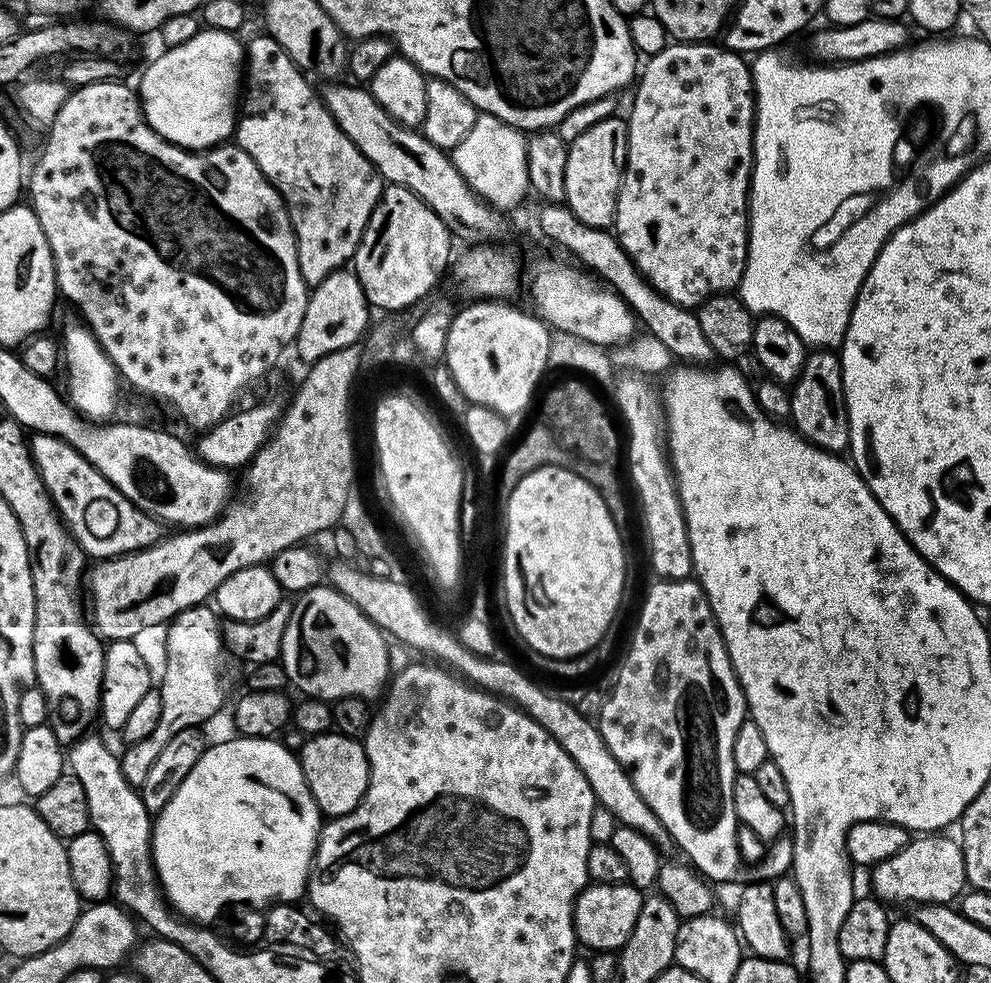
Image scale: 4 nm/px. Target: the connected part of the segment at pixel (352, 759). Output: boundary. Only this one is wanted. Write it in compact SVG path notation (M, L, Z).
M339 734L313 735L304 741L305 744L298 748L300 768L321 813L328 818L350 814L360 805L368 789L368 756L363 743Z

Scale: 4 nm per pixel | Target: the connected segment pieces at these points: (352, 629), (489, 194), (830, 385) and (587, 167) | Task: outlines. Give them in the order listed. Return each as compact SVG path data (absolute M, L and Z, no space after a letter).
M312 587L303 593L291 607L292 612L300 612L300 616L308 616L308 624L300 624L308 636L312 636L312 652L308 652L308 664L304 664L304 672L300 676L308 676L299 691L308 698L319 698L327 702L341 700L343 696L357 696L360 699L373 699L373 695L385 687L390 676L388 668L388 643L385 633L345 593L324 587Z
M477 115L470 133L451 153L450 159L464 176L464 183L489 206L508 210L511 204L522 203L524 191L529 191L528 140L519 129L501 123L496 116Z
M809 351L799 375L791 385L790 395L790 420L795 431L809 444L814 444L825 452L844 454L849 451L848 407L844 405L844 371L840 368L840 357L835 351Z
M573 139L567 151L564 192L567 207L584 225L609 229L615 221L616 199L620 193L620 181L624 179L624 163L628 150L618 150L616 144L610 144L608 150L578 150L578 142Z

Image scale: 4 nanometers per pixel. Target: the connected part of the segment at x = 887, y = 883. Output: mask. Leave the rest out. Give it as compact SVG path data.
M924 834L919 838L909 839L908 845L894 858L875 865L872 872L872 888L881 901L892 904L929 904L953 903L952 899L966 888L966 870L964 852L955 839L948 834Z

